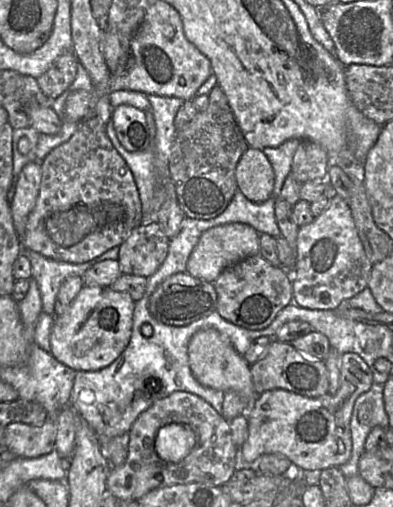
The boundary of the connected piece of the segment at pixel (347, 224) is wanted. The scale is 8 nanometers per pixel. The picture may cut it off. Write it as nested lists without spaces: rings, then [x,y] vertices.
[[[337,194],[320,216],[299,227],[296,263],[291,271],[293,302],[308,309],[336,310],[342,301],[368,286],[372,267],[359,238],[351,208]]]

